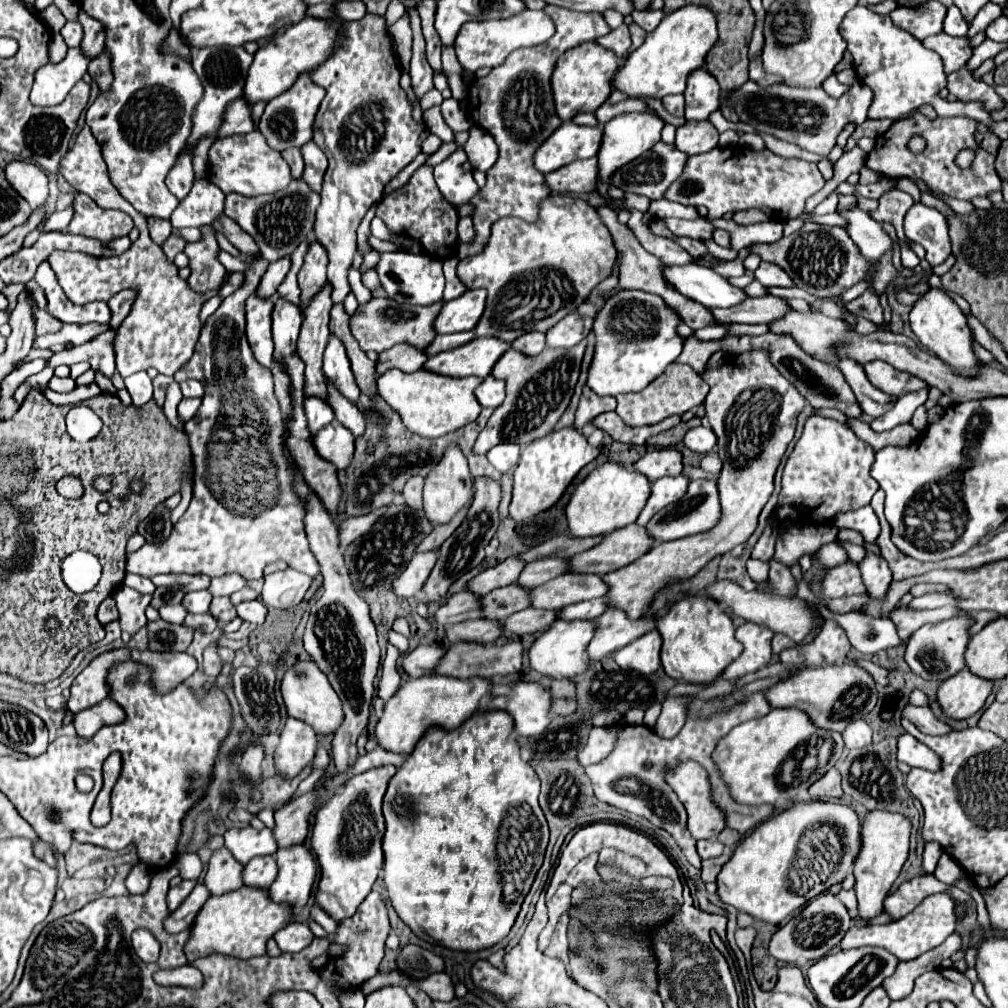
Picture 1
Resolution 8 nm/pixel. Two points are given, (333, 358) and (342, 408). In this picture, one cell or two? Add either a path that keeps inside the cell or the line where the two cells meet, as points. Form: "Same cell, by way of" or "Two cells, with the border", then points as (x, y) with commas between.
Two cells, with the border (326, 379), (332, 380), (338, 386), (338, 389), (341, 391), (341, 394), (344, 394), (348, 399), (351, 399), (351, 402), (356, 403)

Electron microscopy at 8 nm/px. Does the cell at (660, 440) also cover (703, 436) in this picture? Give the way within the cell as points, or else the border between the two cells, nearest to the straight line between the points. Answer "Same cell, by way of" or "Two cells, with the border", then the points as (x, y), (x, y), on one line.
Two cells, with the border (682, 444), (684, 441), (685, 434), (689, 430), (691, 430), (691, 428), (696, 428), (697, 426), (700, 426), (704, 421)

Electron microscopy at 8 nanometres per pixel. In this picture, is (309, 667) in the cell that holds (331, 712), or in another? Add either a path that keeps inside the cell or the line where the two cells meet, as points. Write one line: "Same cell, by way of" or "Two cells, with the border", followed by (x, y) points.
Same cell, by way of (312, 690)

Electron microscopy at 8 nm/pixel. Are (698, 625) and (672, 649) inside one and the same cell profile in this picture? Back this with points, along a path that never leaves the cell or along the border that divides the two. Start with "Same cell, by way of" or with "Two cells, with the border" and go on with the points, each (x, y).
Same cell, by way of (686, 637)

